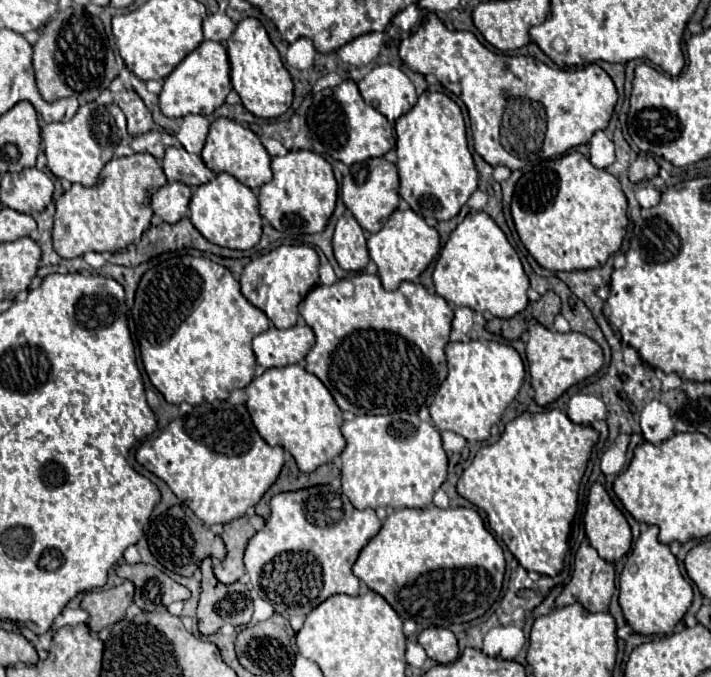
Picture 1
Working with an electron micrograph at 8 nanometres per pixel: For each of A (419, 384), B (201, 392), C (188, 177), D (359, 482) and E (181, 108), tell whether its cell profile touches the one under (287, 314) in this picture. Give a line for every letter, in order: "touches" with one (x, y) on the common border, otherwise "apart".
A: touches (302, 300)
B: touches (251, 302)
C: apart
D: apart
E: apart

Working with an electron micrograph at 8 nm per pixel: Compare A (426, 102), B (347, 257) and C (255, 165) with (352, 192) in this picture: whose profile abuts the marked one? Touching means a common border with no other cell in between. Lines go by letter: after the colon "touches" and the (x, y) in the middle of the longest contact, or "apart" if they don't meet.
A: touches (398, 179)
B: touches (357, 221)
C: apart

